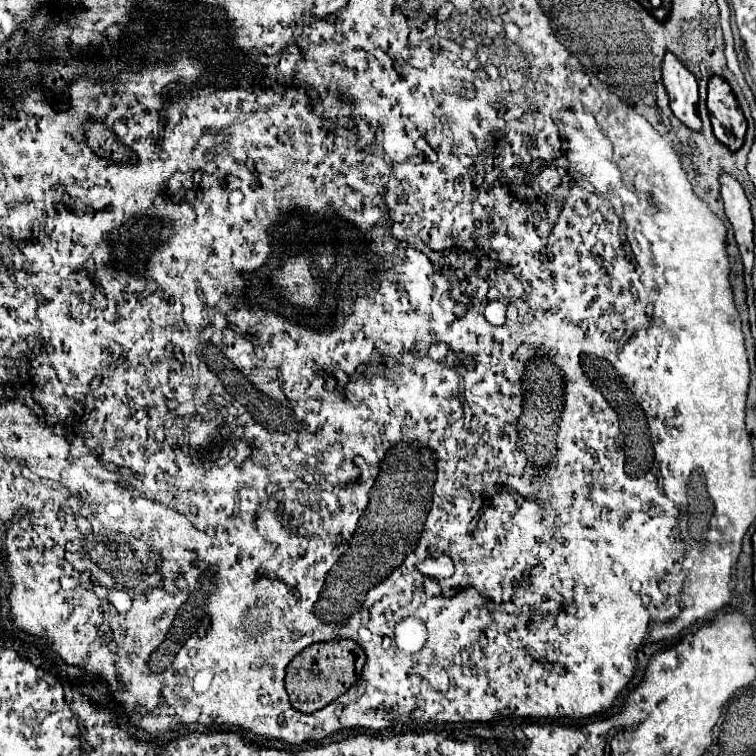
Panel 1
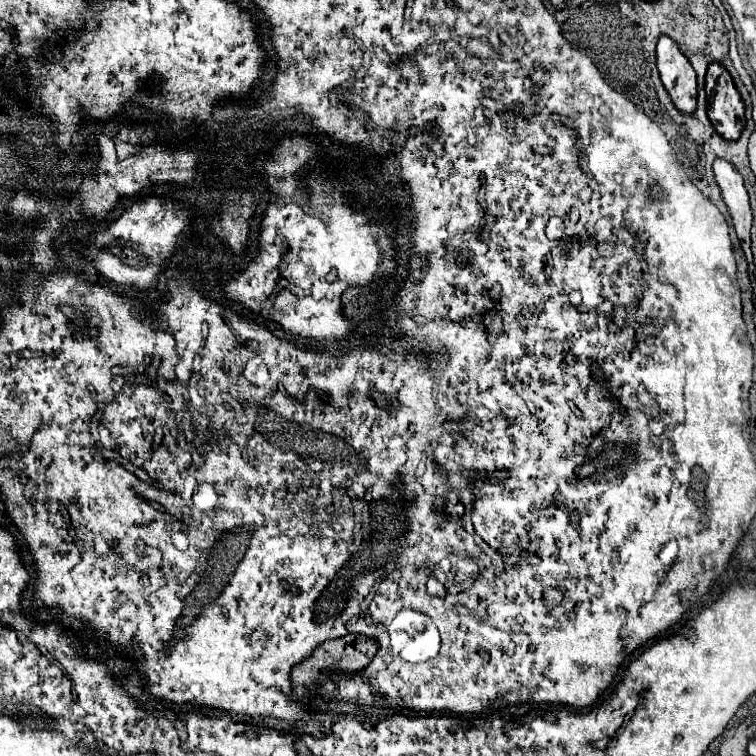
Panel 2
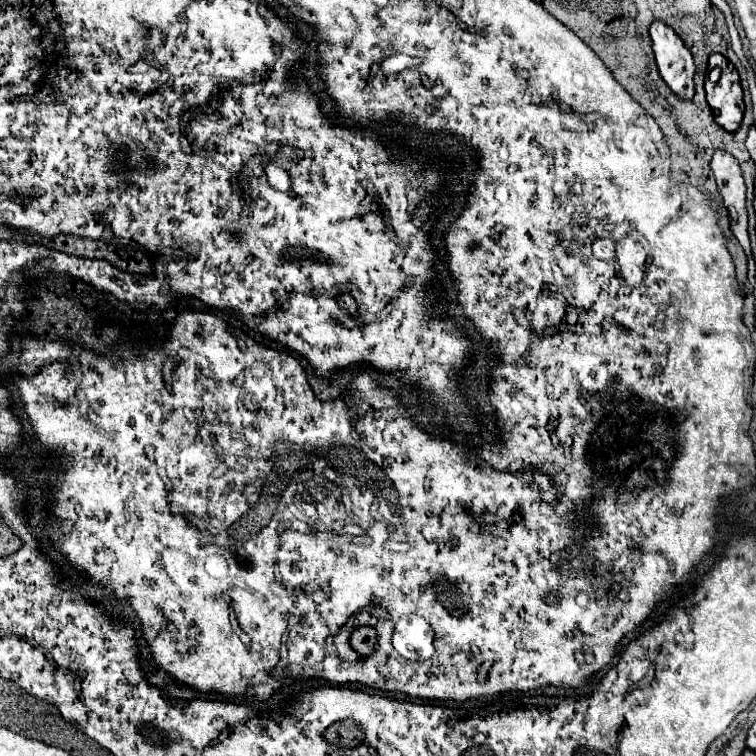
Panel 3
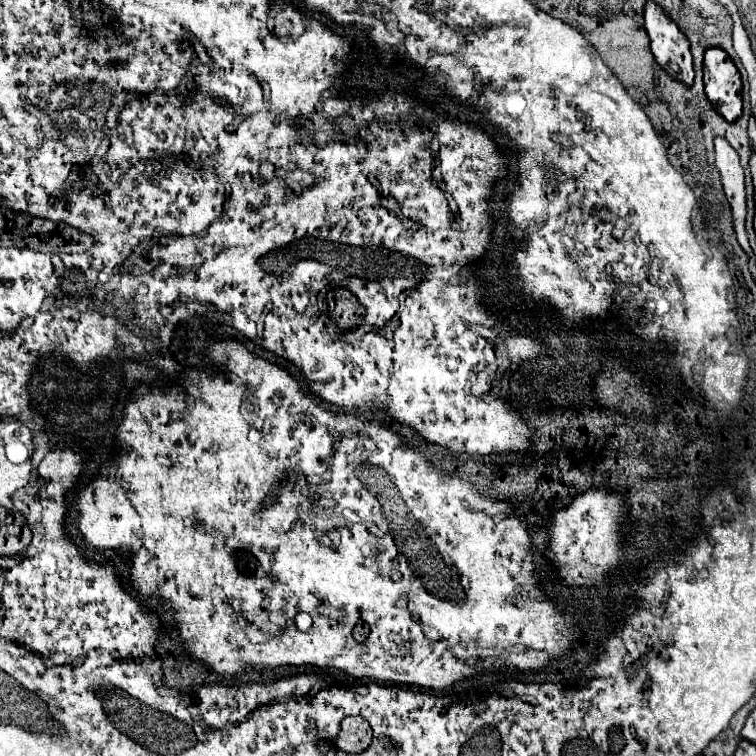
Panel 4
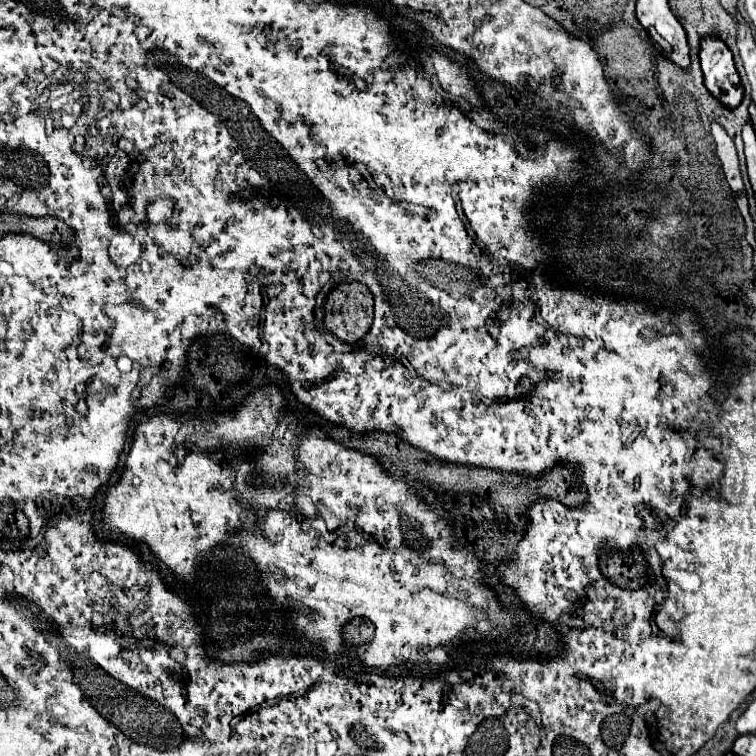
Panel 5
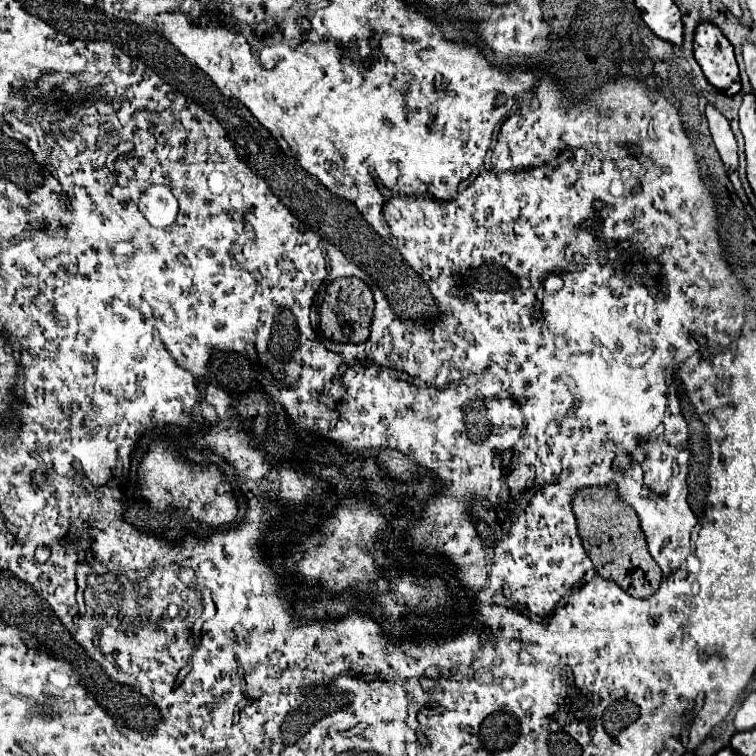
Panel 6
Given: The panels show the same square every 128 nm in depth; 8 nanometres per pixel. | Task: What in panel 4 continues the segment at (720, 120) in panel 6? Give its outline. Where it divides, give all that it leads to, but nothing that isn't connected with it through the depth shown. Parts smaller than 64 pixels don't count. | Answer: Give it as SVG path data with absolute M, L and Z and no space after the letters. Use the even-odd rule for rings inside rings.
M720 136L714 138L714 146L716 146L716 168L720 170L724 192L726 192L730 206L732 206L734 230L736 230L738 242L748 244L748 236L744 230L746 194L744 194L744 172L740 166L740 158L738 158L736 150L730 146L730 142Z

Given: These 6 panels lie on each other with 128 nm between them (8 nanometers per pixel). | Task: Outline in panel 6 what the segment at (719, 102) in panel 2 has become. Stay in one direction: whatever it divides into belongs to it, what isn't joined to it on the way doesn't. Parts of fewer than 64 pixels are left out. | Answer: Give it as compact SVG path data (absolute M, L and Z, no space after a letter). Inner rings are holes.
M702 22L694 32L694 58L700 64L708 82L728 94L734 96L740 92L740 76L738 64L734 58L734 48L726 40L726 36L712 22Z

